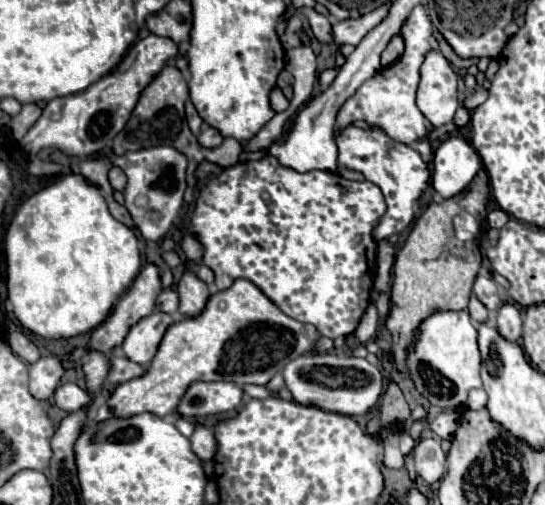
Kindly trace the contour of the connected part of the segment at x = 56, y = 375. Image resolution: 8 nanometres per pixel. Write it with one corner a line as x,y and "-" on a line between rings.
59,355
41,357
29,365
29,391
37,399
49,399
65,373
63,359

